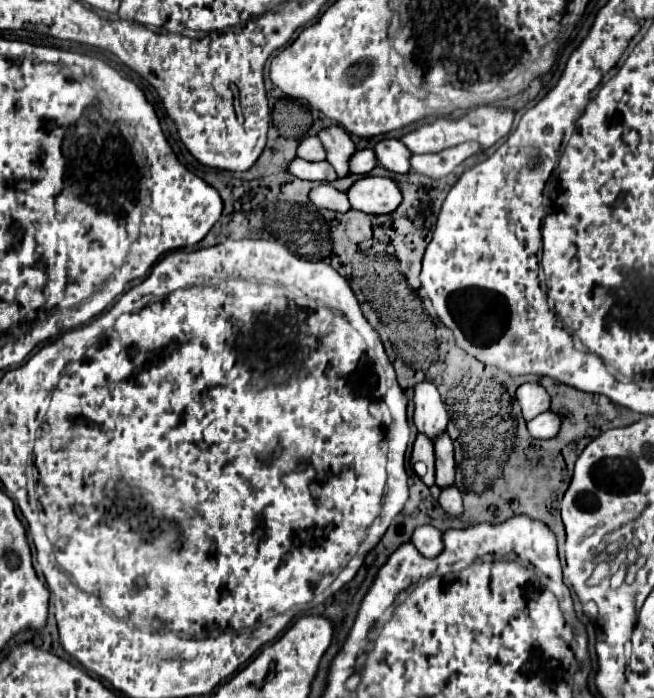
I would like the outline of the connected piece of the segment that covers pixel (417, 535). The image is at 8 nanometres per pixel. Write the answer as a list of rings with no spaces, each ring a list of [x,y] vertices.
[[[420,525],[412,533],[412,543],[422,555],[434,557],[438,551],[442,551],[442,533],[432,525]]]

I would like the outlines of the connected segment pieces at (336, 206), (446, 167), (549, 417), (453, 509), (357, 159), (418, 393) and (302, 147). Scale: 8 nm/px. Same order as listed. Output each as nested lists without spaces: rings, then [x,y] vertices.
[[[322,183],[322,185],[314,187],[308,193],[308,199],[320,209],[332,209],[332,211],[340,211],[340,213],[350,211],[348,197],[342,191],[338,191],[332,185],[328,185],[328,183]]]
[[[460,143],[456,147],[448,147],[438,153],[426,153],[426,155],[410,155],[410,167],[416,173],[422,173],[430,179],[442,179],[448,173],[452,173],[466,157],[474,155],[480,149],[478,143]]]
[[[546,411],[546,413],[540,413],[538,417],[534,417],[532,421],[528,421],[528,433],[534,437],[534,439],[550,439],[558,433],[558,427],[560,427],[560,419],[556,413],[552,411]]]
[[[448,485],[440,489],[440,497],[438,503],[444,507],[446,513],[450,515],[460,515],[462,513],[462,495],[456,489],[456,485]]]
[[[358,149],[348,159],[348,169],[350,173],[356,173],[356,175],[368,175],[374,167],[376,167],[376,159],[372,149]]]
[[[420,381],[414,387],[414,425],[420,433],[434,439],[438,433],[446,431],[448,413],[440,399],[434,383]]]
[[[308,135],[298,141],[296,155],[300,159],[306,159],[306,161],[322,161],[322,159],[326,159],[322,143],[316,137],[308,137]]]

